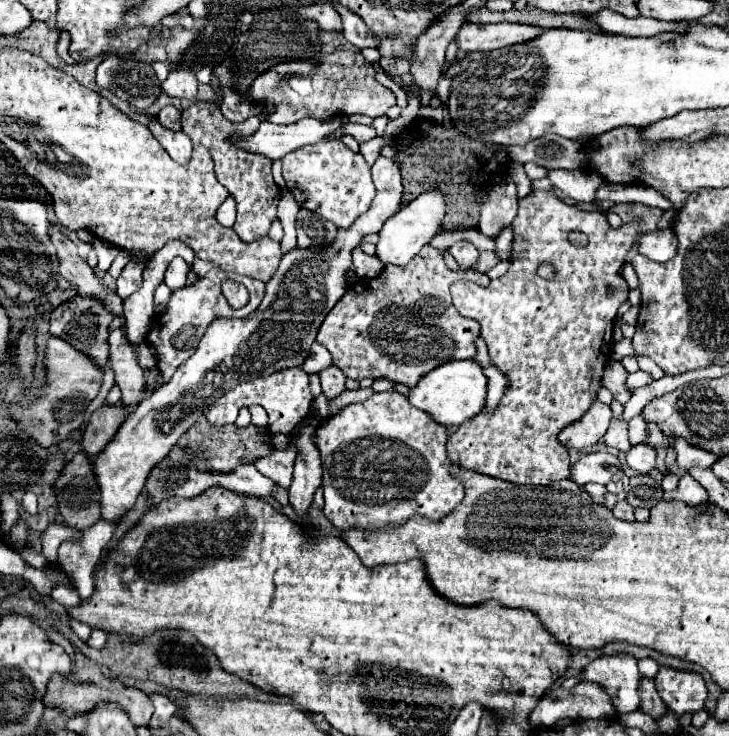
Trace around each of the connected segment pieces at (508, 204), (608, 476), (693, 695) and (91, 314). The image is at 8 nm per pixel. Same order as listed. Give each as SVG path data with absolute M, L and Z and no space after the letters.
M511 179L499 185L489 185L489 197L481 207L479 231L491 239L511 225L517 215L517 189Z
M605 451L581 455L573 465L569 479L583 487L585 483L601 483L607 485L609 481L617 481L623 477L623 469L619 469L617 457Z
M661 667L655 677L655 685L667 709L677 717L685 713L697 713L705 705L707 687L699 673Z
M75 297L63 305L59 305L51 317L49 317L49 333L53 337L59 337L63 341L67 341L69 345L73 345L77 351L81 351L83 355L87 355L101 371L105 371L107 365L107 347L105 347L105 339L109 337L109 323L113 321L113 315L107 313L101 303L97 303L95 299L85 299L85 297Z

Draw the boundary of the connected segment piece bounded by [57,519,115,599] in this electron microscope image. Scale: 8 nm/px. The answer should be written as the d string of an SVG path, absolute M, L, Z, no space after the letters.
M97 521L93 527L83 531L81 543L65 541L59 545L59 565L65 569L69 579L77 585L79 599L89 599L93 595L93 569L103 555L105 545L115 533L115 525Z

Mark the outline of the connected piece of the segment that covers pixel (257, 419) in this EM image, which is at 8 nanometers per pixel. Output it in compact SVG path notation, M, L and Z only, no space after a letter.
M253 405L253 407L249 407L249 413L253 417L251 423L259 429L259 433L265 433L265 429L267 429L267 413L265 413L265 409L259 407L259 405Z

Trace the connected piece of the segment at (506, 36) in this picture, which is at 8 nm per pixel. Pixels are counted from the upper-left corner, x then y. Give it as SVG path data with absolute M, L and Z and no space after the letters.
M463 23L455 41L459 43L459 51L489 53L493 49L501 49L507 45L533 41L541 33L543 27L523 25L523 23L495 23L495 25Z

